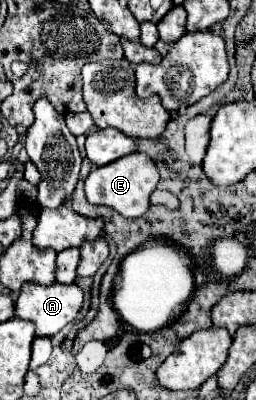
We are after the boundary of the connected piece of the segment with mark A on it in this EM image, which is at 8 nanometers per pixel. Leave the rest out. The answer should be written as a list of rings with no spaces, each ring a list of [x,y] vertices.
[[[26,282],[16,300],[16,318],[34,322],[36,336],[54,336],[76,318],[76,314],[82,308],[82,302],[84,302],[84,294],[78,284],[54,282],[50,286],[42,286],[38,282]]]

